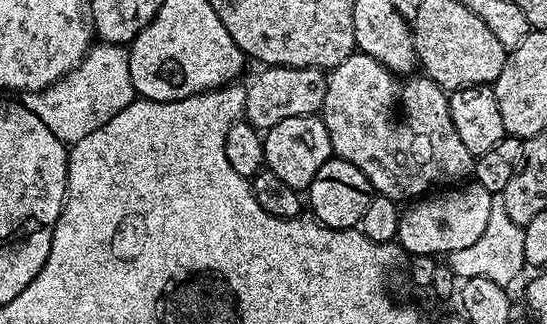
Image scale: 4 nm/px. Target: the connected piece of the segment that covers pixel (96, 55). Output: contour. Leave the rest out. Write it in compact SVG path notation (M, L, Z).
M96 42L88 49L87 56L71 68L65 76L39 92L23 93L23 103L42 122L46 122L46 130L54 134L65 145L76 144L86 134L94 134L114 114L126 110L132 101L137 99L134 82L130 78L130 62L128 61L128 48L122 44L105 44Z

